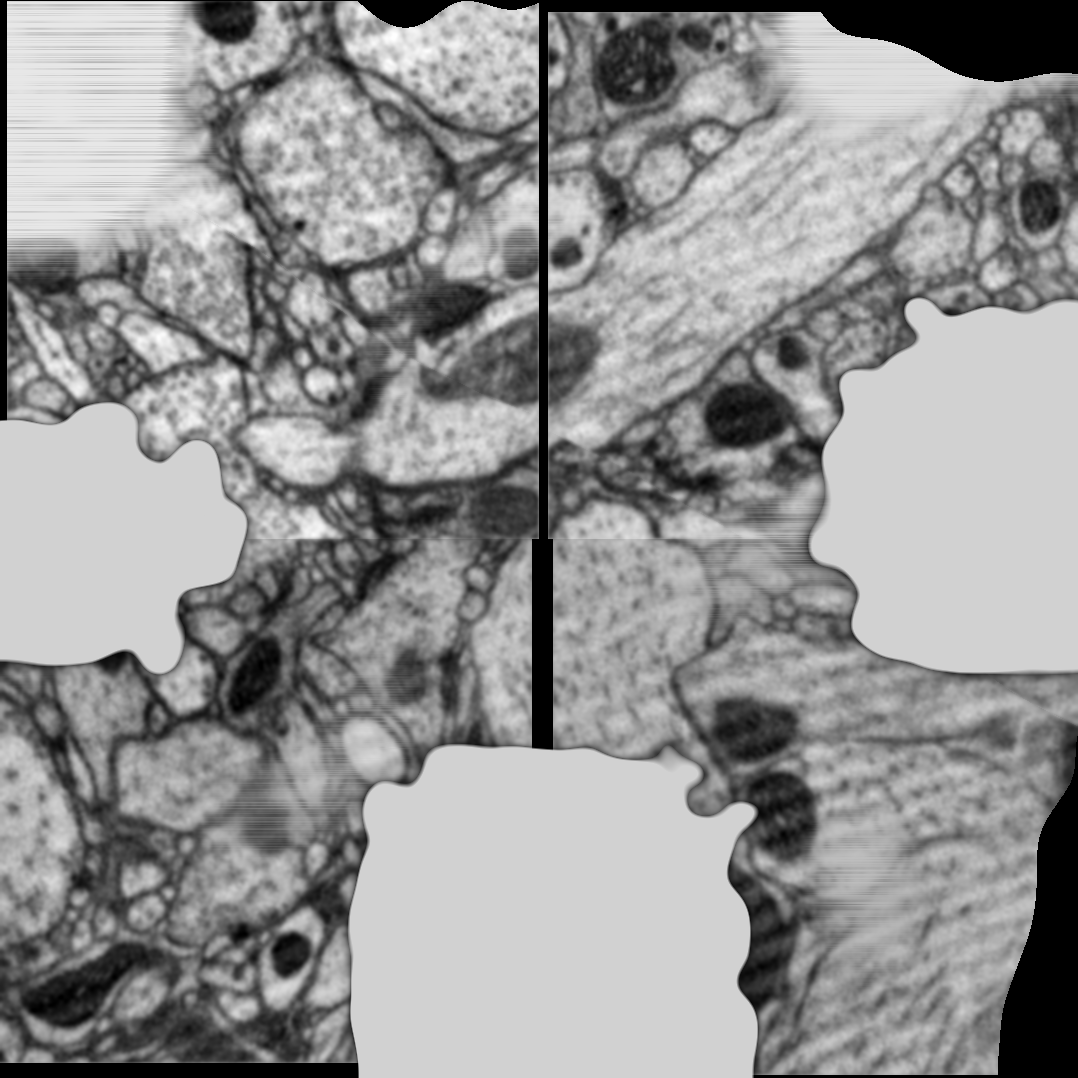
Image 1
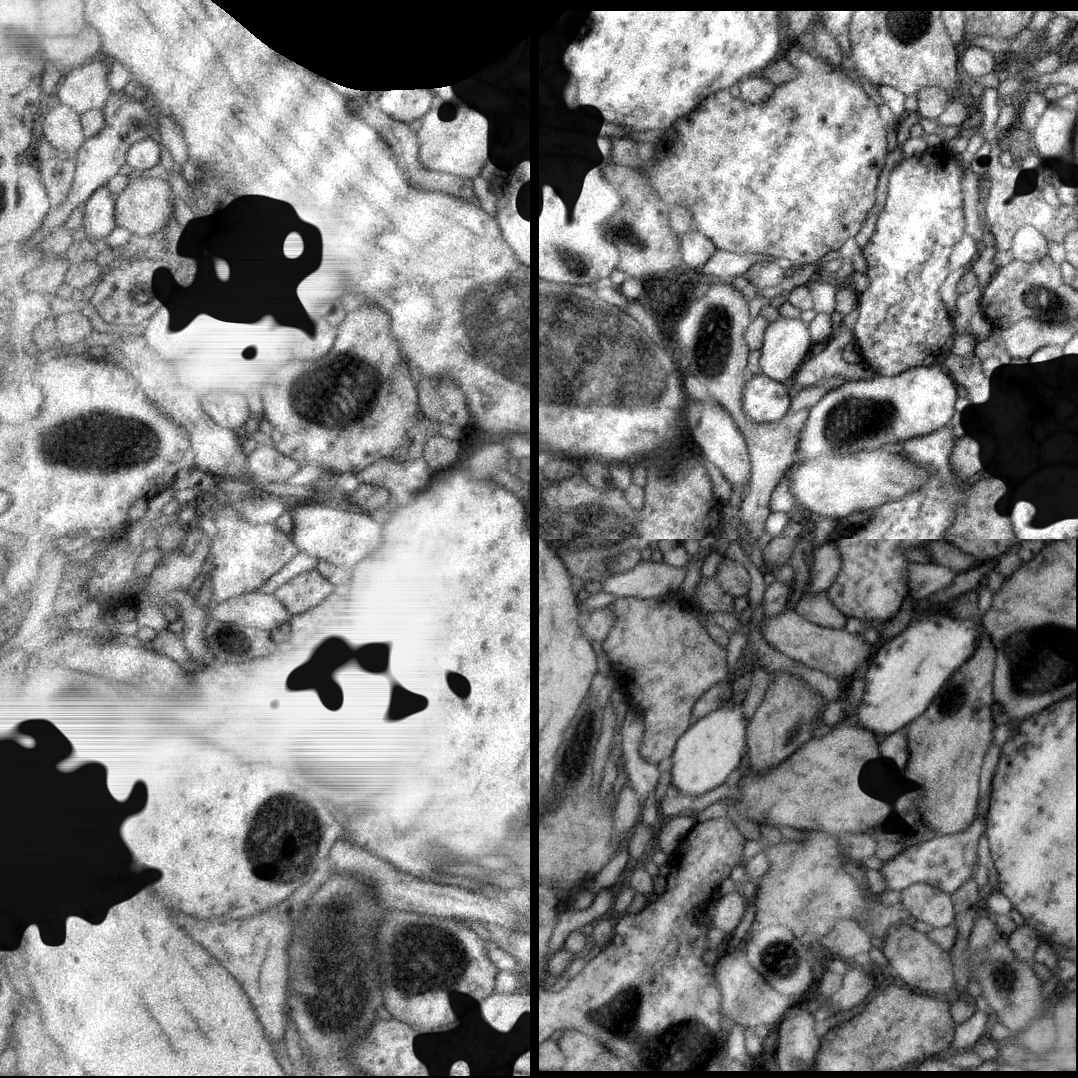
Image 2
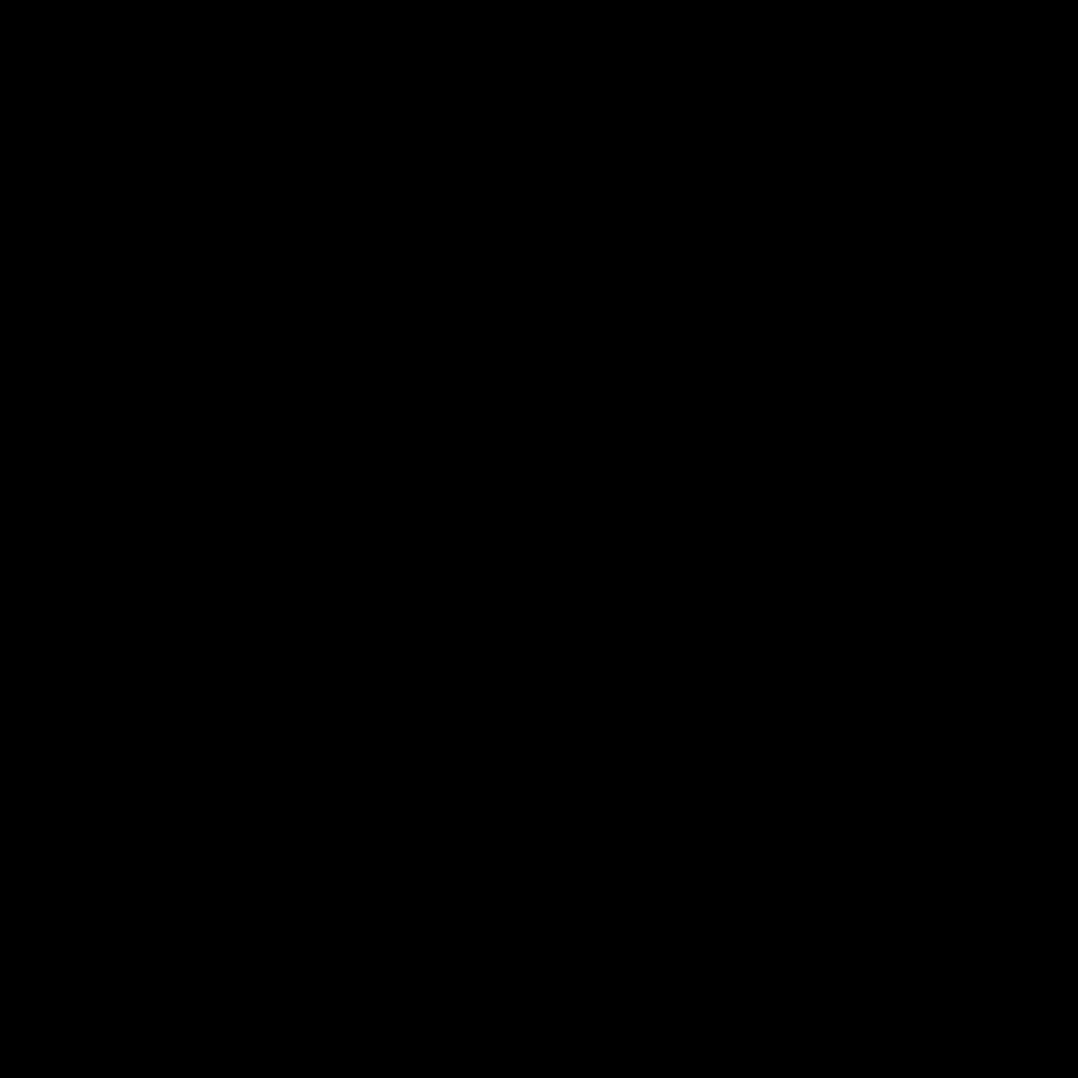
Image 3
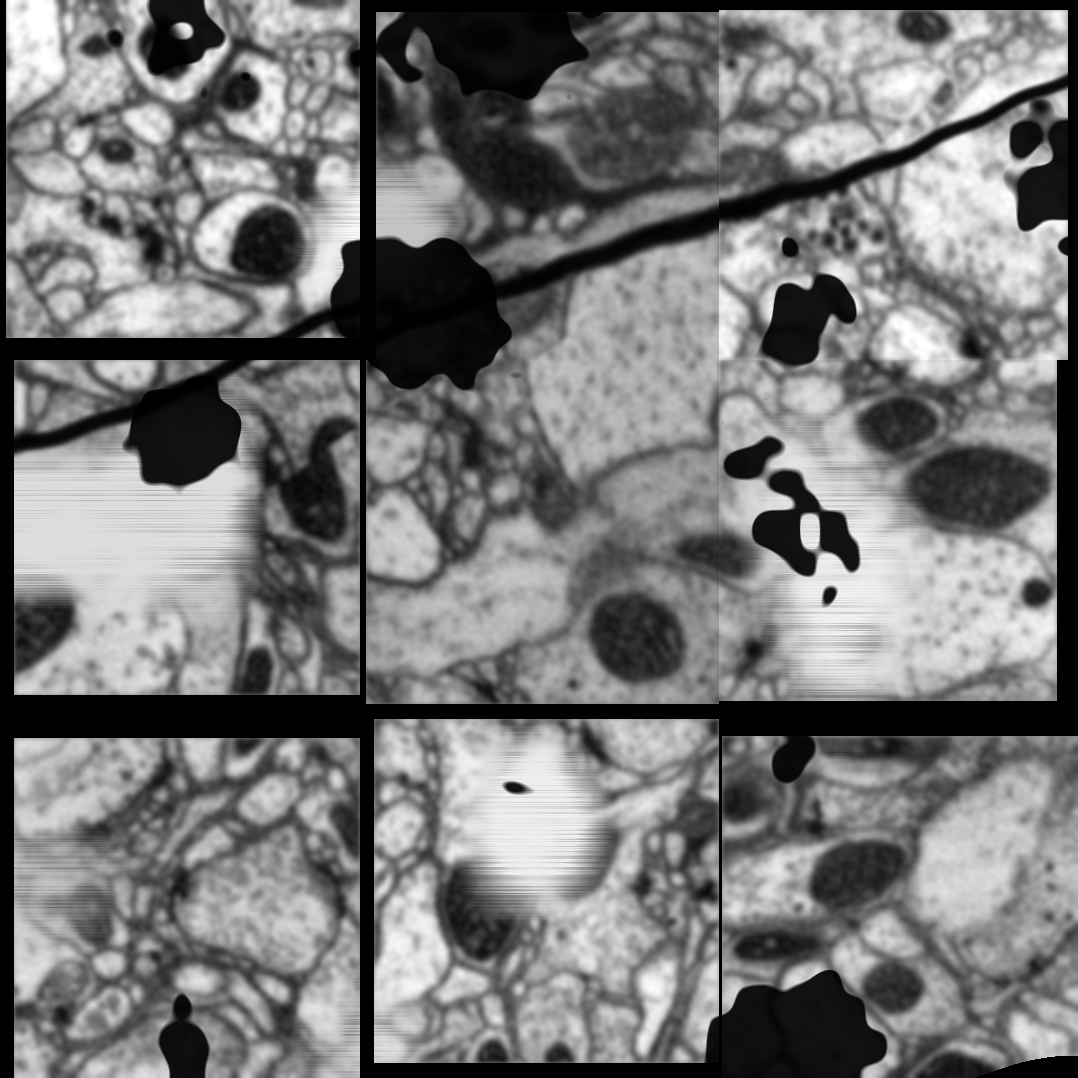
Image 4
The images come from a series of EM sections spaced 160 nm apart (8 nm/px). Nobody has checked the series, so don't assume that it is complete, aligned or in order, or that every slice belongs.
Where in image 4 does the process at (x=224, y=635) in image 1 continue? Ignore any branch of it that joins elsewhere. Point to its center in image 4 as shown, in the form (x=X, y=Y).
(x=388, y=450)

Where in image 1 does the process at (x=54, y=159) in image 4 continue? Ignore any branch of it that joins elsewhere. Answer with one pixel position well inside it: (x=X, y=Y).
(x=91, y=291)

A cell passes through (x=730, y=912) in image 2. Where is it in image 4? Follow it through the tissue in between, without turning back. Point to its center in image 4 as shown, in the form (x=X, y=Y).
(x=395, y=753)

